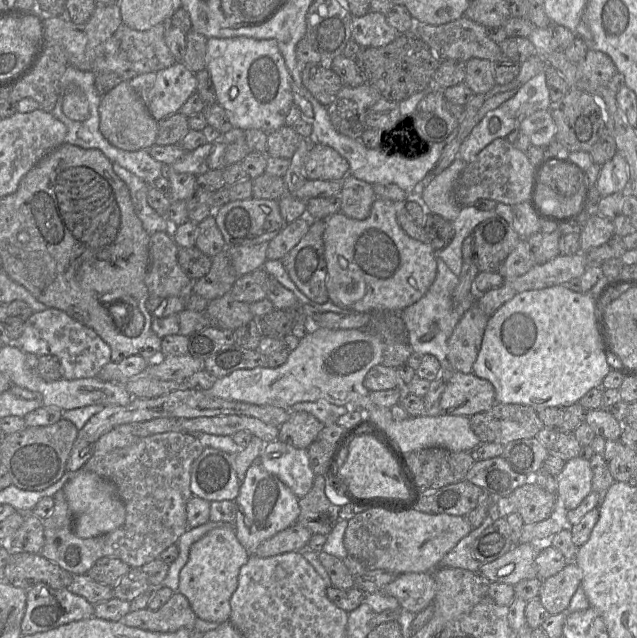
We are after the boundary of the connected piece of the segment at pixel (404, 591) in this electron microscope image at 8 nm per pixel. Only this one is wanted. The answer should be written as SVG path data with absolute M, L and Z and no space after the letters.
M405 573L381 588L379 593L396 598L402 610L417 614L433 603L436 583L433 573Z

